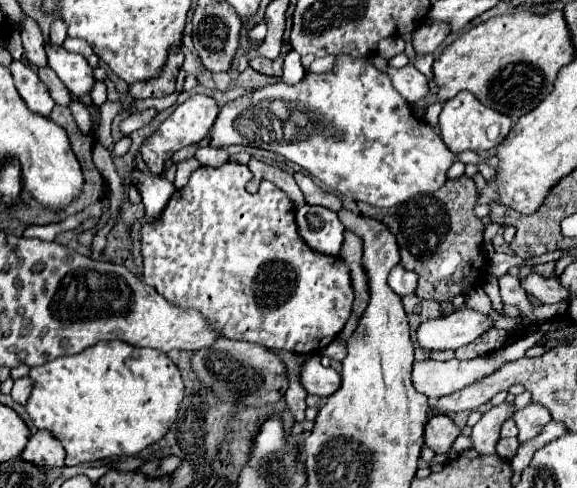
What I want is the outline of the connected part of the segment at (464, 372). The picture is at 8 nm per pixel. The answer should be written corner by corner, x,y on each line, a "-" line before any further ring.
534,331
534,333
526,333
524,337
520,337
518,341
514,341
512,345
488,355
488,357
478,357
478,359
470,359
470,361
460,361
460,359
450,359
450,361
416,361
414,363
414,369
412,369
412,383
414,383
414,389
418,393
424,393
428,399
436,401
444,395
450,395
450,393
456,393
492,373
496,373
502,365
510,363
510,361
518,361
524,357
524,353
530,349
530,347
536,347
540,345
544,339
544,333
542,331

